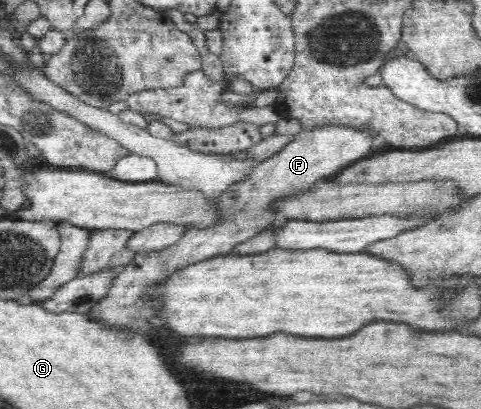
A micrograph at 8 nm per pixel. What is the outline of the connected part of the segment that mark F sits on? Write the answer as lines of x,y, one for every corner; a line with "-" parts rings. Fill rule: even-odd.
326,123
294,134
295,138
286,147
263,160
246,179
234,182
218,196
216,202
218,211
221,212
221,220
216,225
204,229
187,228
173,245
157,252
138,253
122,268
111,283
110,290
91,307
87,316
95,324
106,325
106,328
132,330
140,334
148,332
150,324
146,320
156,316
152,304
140,300
148,286
197,262
228,255
236,245
255,237
270,225
276,225
281,221
281,216
274,212
274,209
270,209
276,199
308,190
316,180
334,176
340,168
360,158
366,158
374,150
372,145
376,135
377,131
373,130
372,126
352,127
336,123

